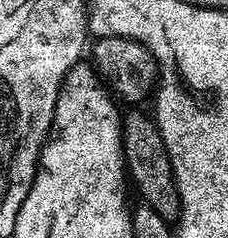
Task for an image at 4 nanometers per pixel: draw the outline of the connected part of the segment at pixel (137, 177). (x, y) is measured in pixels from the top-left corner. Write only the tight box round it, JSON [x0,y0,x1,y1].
[122,108,180,219]

